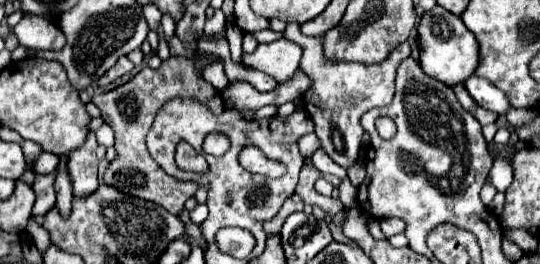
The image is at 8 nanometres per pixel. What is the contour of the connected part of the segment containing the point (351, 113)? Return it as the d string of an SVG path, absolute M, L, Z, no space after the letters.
M287 23L283 37L297 43L303 49L301 69L311 77L313 85L303 97L303 107L315 123L315 133L323 143L323 151L339 163L343 169L349 169L359 155L361 147L361 113L373 107L387 107L395 95L395 77L397 67L403 59L411 55L411 45L405 41L399 45L389 61L383 65L359 65L359 63L331 63L323 57L319 37L303 37L299 23Z

